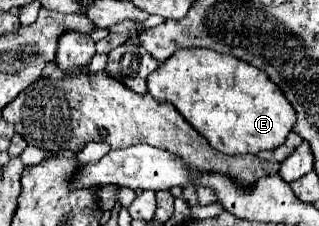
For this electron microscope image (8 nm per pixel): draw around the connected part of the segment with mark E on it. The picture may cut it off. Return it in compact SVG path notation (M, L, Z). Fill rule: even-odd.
M181 48L147 76L147 88L155 100L171 102L181 116L223 154L257 154L261 150L273 150L285 142L295 124L293 106L265 72L237 60L235 56L219 54L209 48Z

